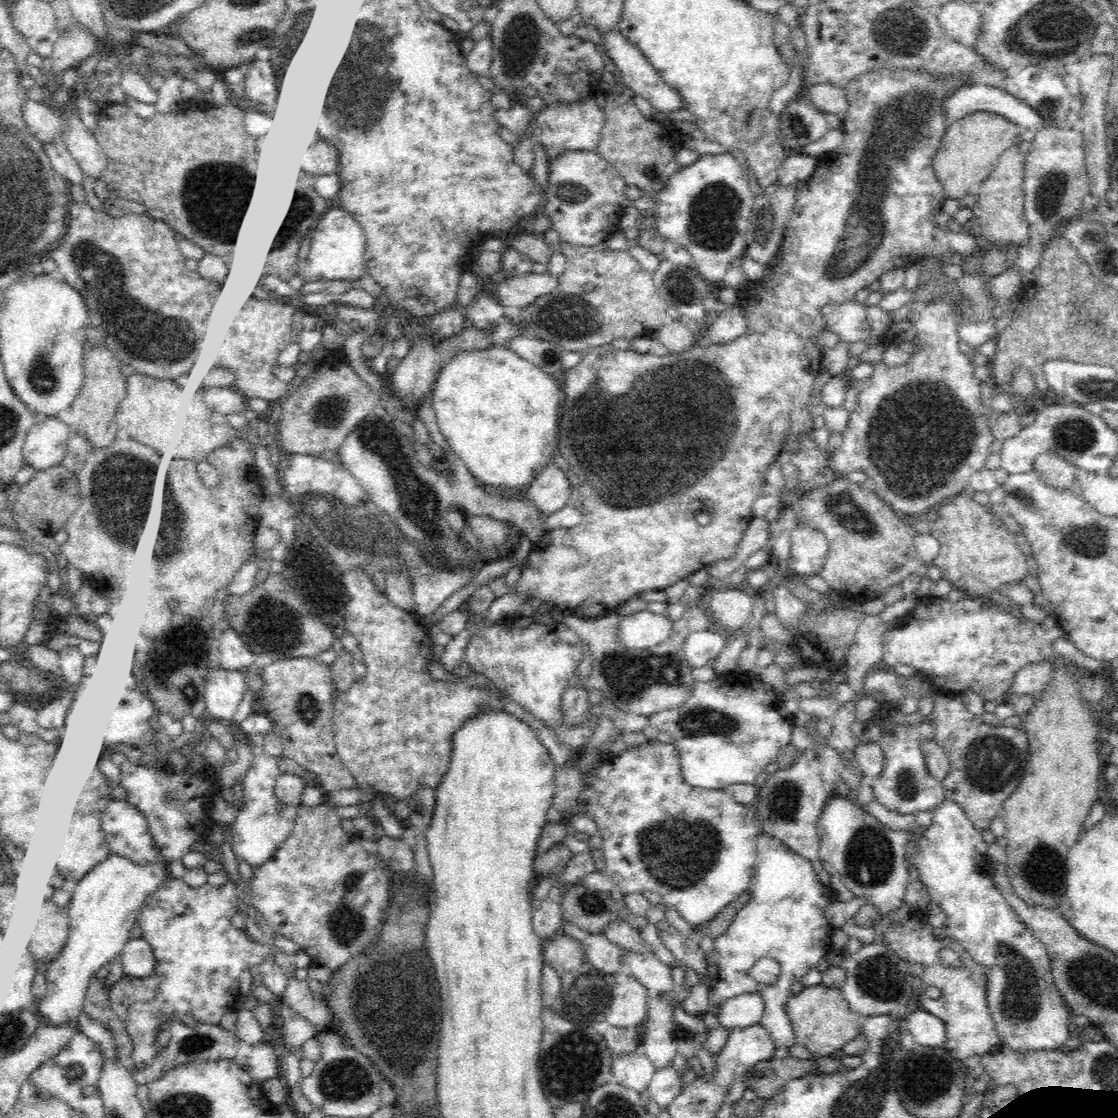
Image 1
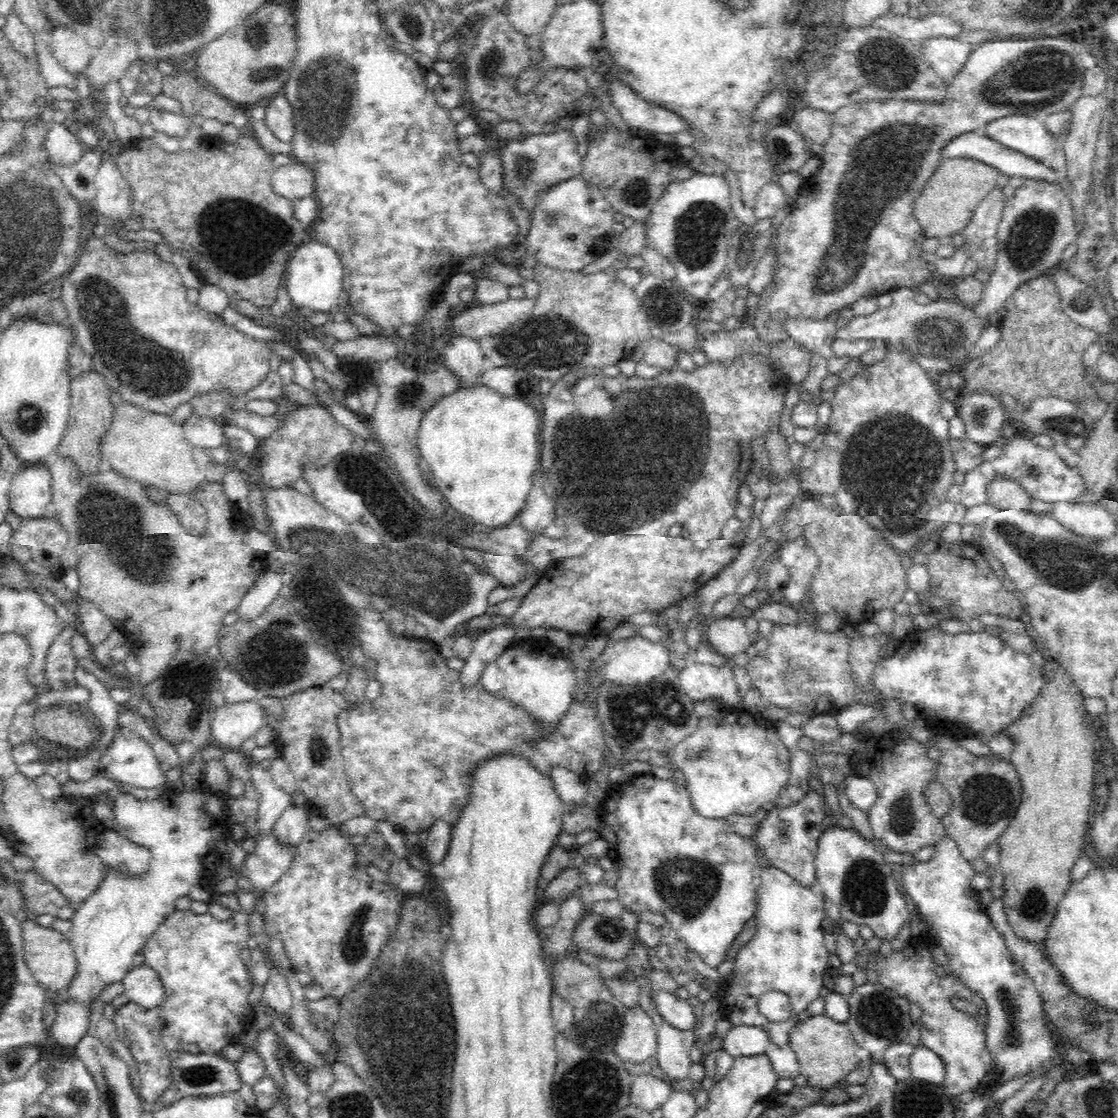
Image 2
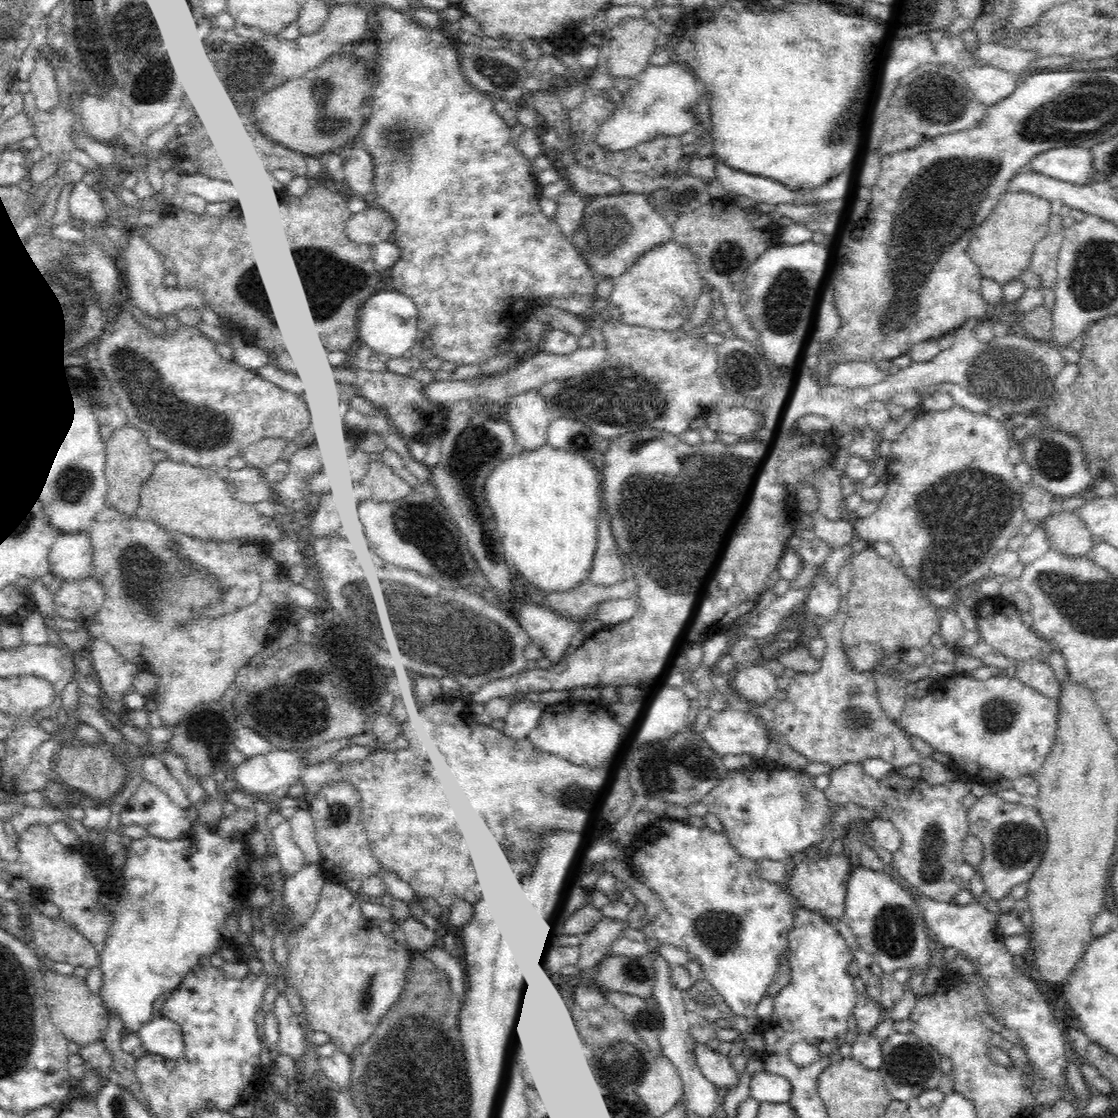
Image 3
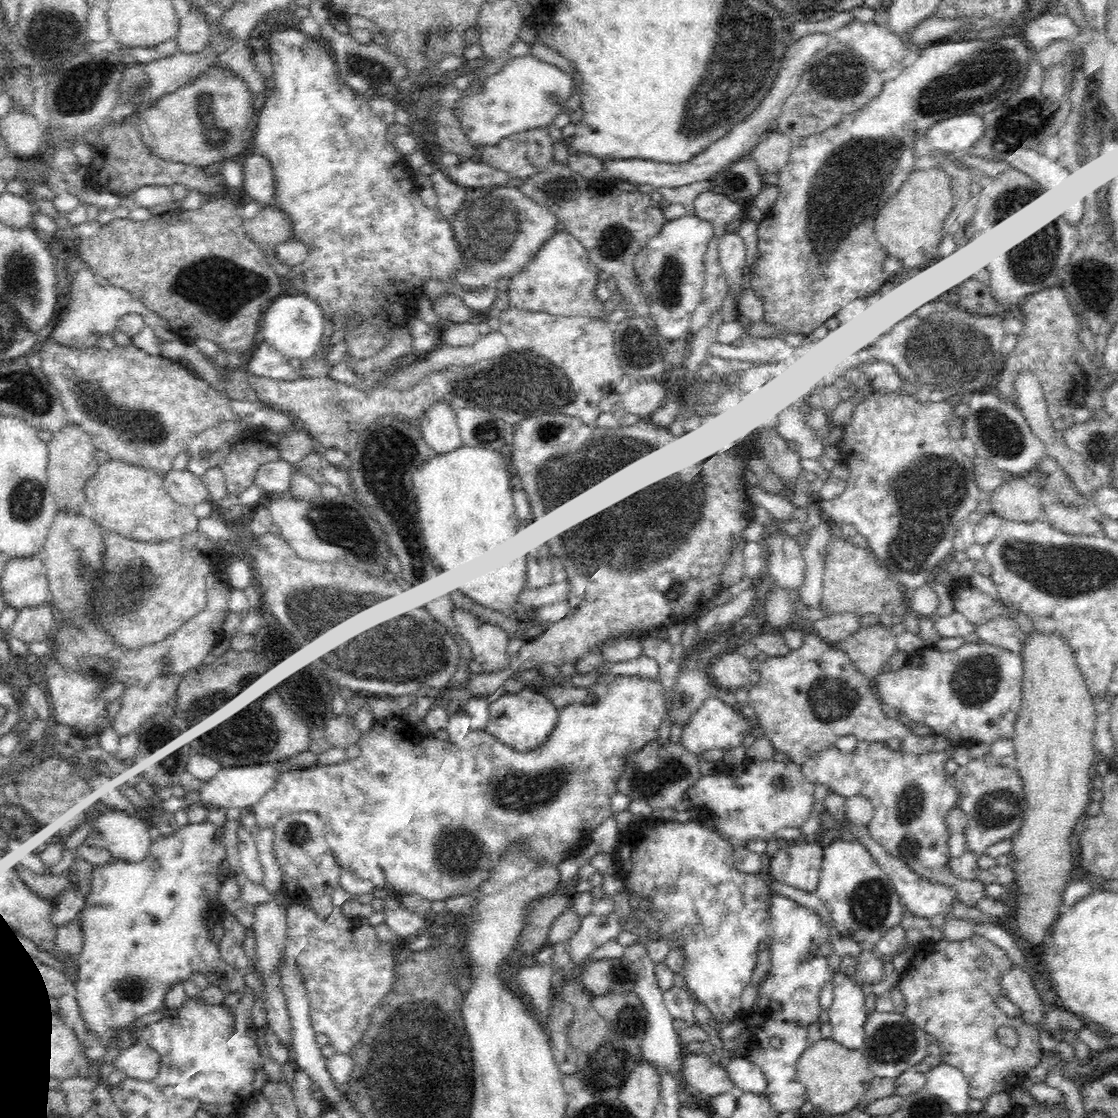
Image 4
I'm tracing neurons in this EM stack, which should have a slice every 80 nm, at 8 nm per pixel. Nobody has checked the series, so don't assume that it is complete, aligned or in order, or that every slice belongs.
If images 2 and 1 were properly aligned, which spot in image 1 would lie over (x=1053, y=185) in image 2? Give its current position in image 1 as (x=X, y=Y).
(x=1069, y=139)

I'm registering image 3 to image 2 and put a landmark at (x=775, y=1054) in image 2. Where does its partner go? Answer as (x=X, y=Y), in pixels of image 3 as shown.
(x=805, y=1100)

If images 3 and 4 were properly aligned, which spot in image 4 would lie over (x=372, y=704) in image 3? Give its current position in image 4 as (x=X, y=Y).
(x=323, y=718)

